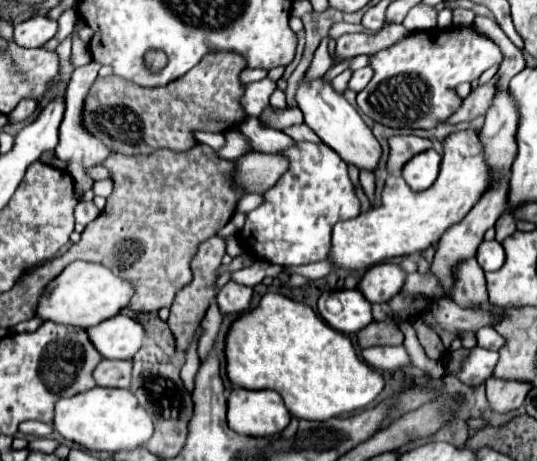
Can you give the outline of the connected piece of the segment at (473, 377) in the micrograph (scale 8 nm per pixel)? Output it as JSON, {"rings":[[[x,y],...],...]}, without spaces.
{"rings":[[[472,348],[470,356],[466,358],[462,370],[456,374],[462,382],[470,384],[470,386],[476,386],[476,384],[482,384],[496,368],[496,362],[498,362],[498,352],[492,352],[492,350],[484,350],[484,348]]]}

